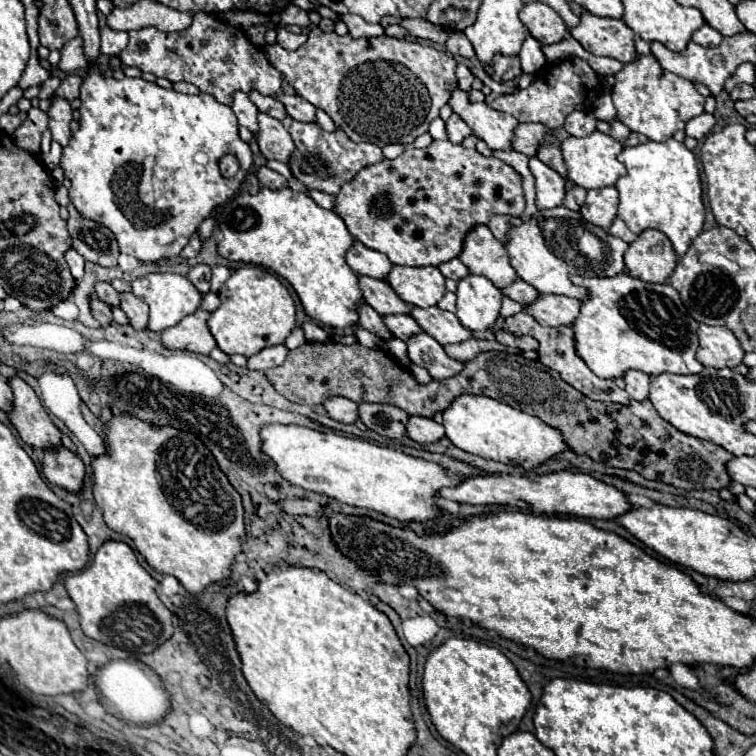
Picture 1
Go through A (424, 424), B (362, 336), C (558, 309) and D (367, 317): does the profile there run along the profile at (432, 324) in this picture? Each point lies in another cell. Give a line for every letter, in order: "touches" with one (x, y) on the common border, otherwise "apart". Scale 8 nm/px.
A: apart
B: apart
C: apart
D: apart

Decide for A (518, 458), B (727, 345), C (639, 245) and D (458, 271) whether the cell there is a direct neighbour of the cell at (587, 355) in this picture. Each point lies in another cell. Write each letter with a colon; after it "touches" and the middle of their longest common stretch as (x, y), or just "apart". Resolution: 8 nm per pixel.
A: apart
B: touches (697, 347)
C: touches (642, 279)
D: apart

